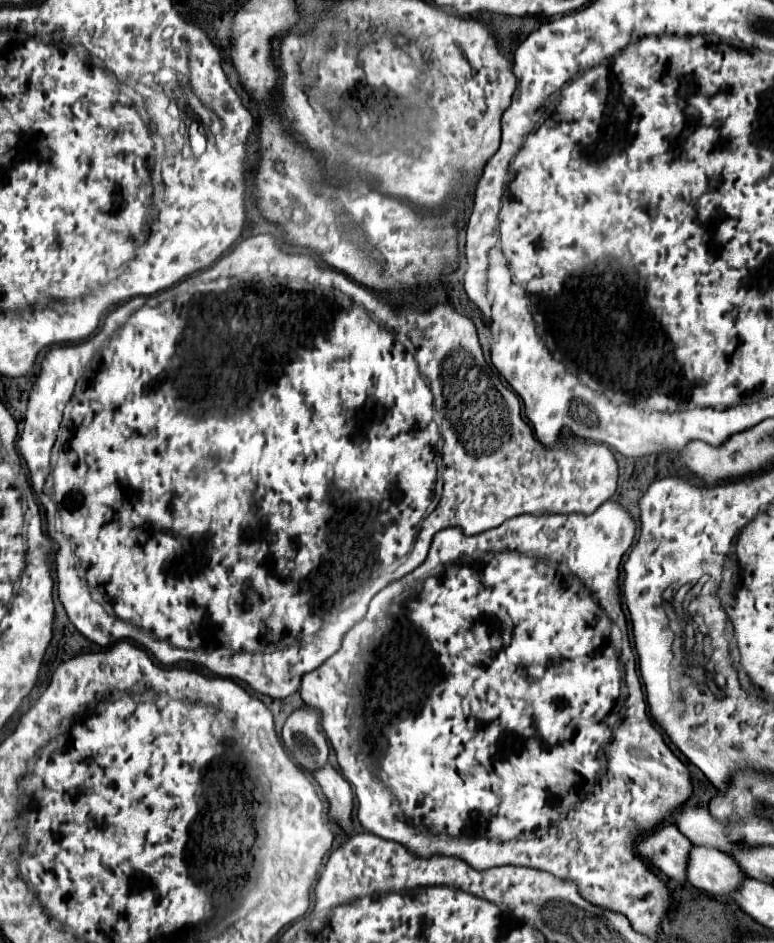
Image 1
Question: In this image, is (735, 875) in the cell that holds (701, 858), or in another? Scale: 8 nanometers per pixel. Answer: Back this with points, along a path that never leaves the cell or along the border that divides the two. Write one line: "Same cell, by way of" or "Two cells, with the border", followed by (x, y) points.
Same cell, by way of (718, 861)

